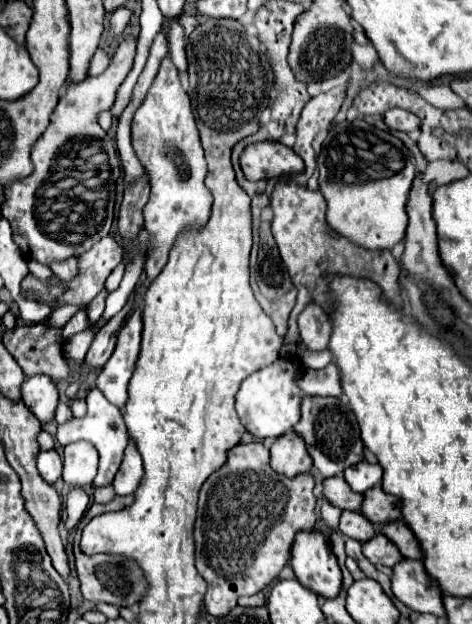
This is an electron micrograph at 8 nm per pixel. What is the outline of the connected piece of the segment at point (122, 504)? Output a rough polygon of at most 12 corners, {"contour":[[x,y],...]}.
{"contour":[[117,496],[113,502],[99,506],[103,510],[125,510],[133,496]]}

